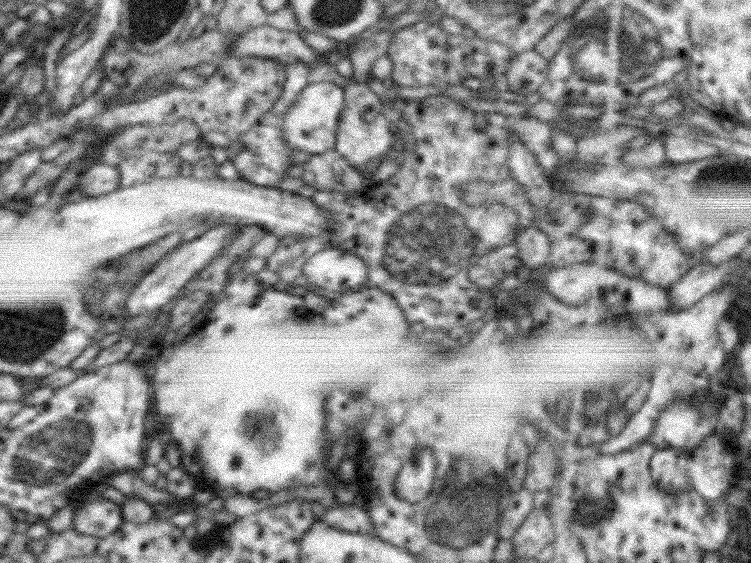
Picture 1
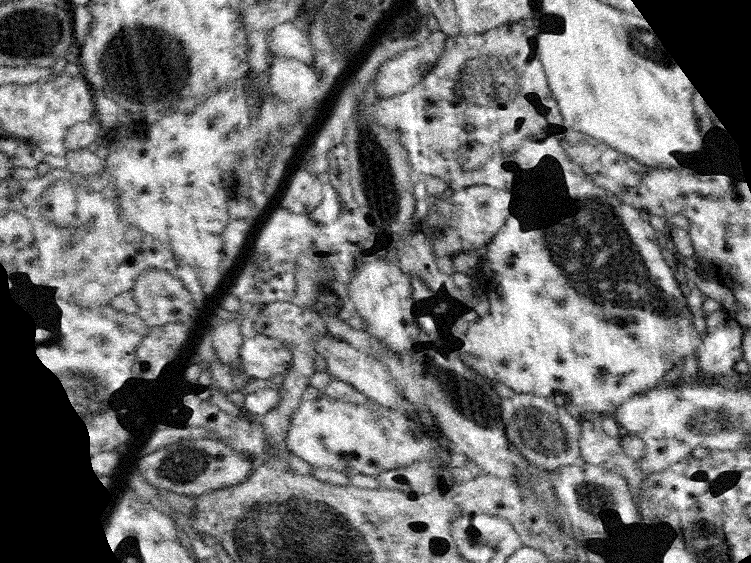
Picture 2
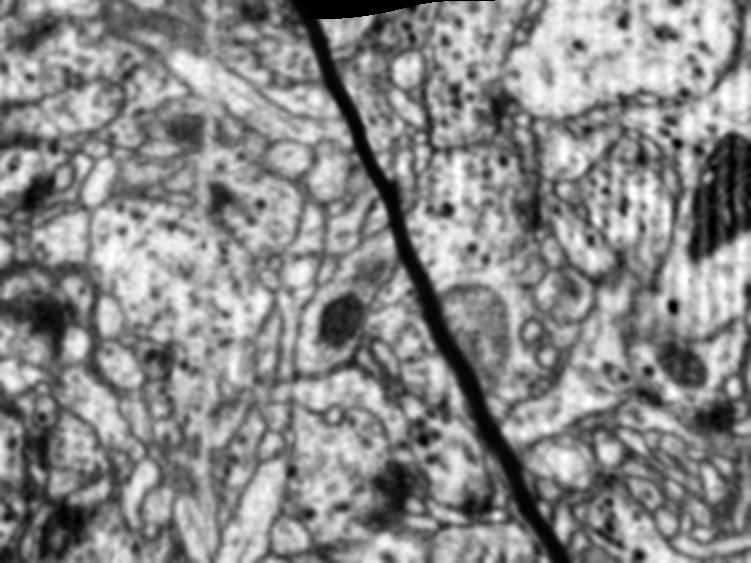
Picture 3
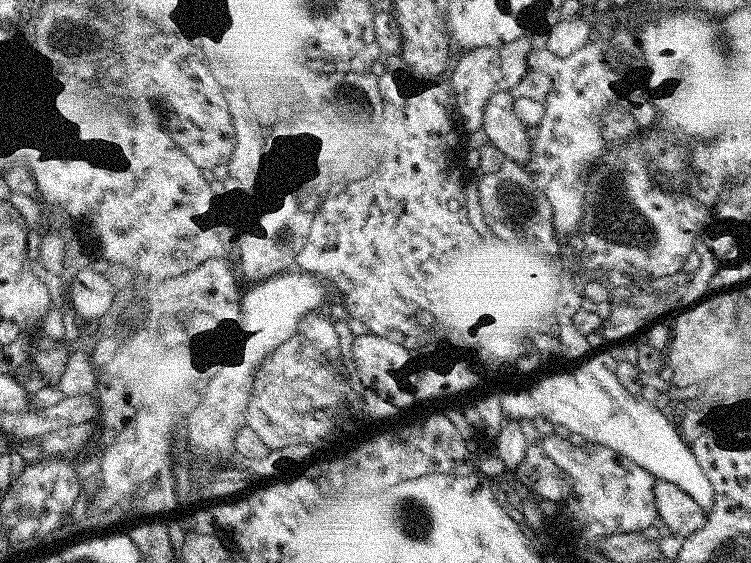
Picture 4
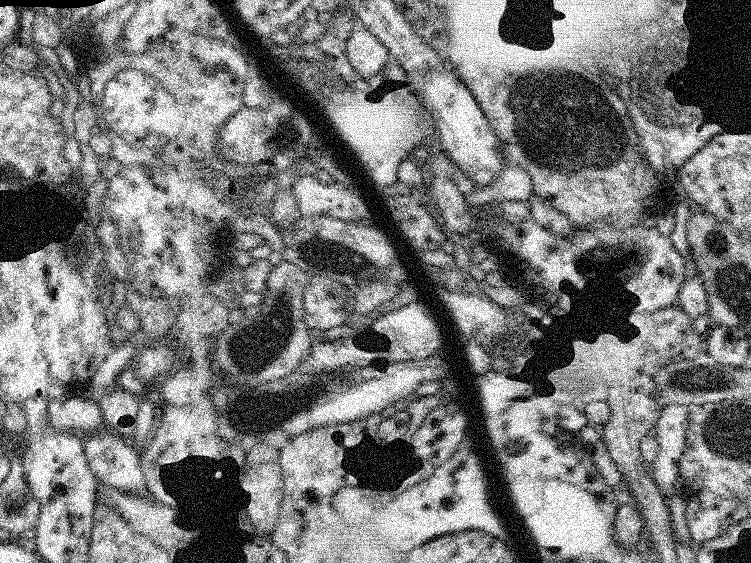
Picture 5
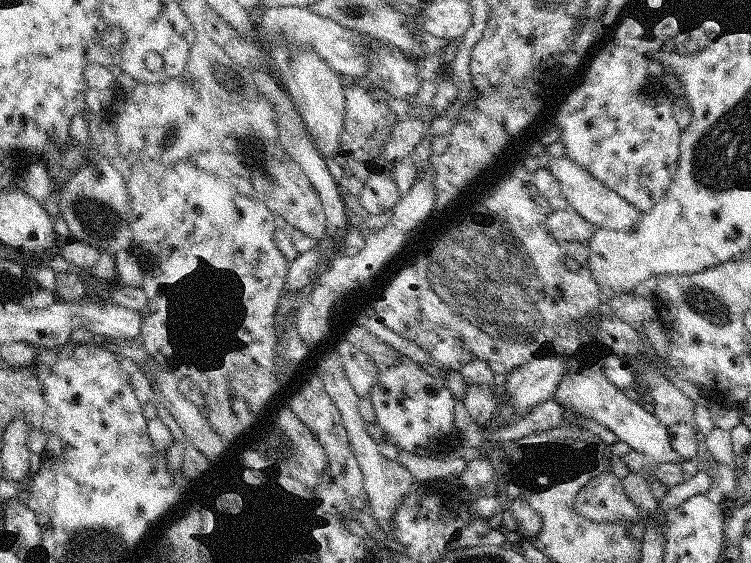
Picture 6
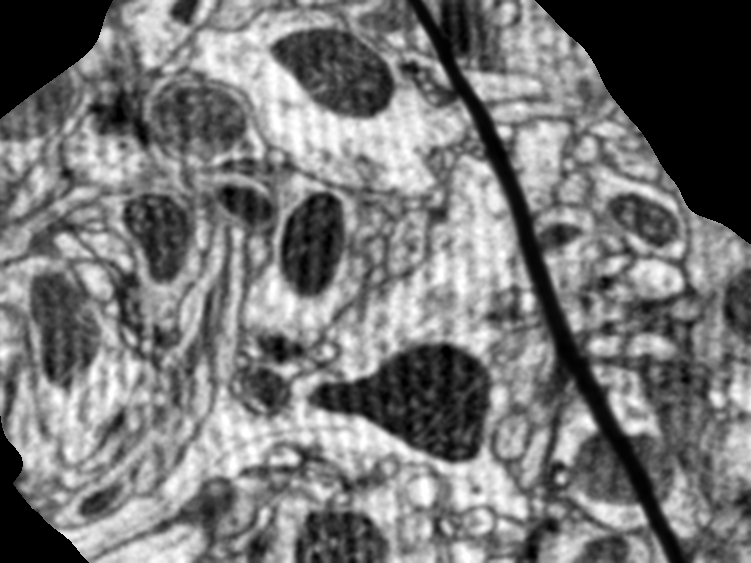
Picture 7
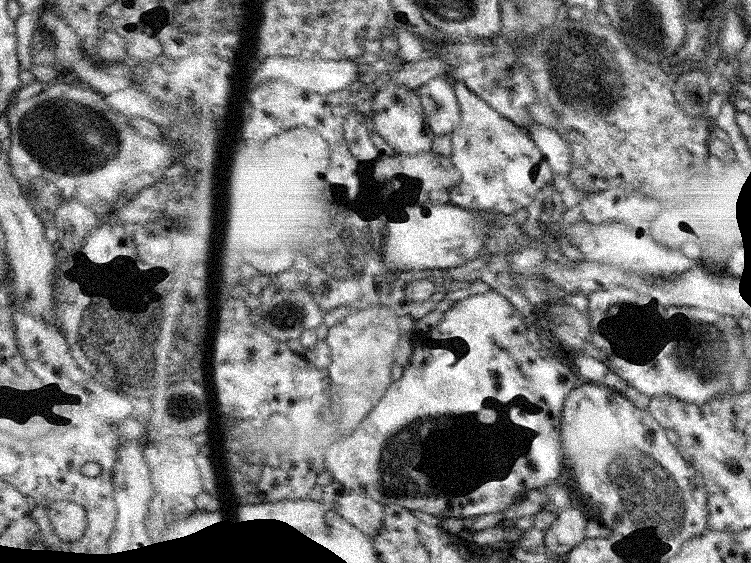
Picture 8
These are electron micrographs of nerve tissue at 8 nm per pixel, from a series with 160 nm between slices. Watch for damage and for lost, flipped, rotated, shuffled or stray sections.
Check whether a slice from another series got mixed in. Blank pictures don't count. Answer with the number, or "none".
7

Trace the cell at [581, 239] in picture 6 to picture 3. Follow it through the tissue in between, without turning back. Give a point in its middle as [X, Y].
[567, 295]

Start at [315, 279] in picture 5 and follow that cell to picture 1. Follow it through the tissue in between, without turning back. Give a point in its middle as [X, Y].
[488, 269]

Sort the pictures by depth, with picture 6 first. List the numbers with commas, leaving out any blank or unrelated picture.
6, 3, 4, 5, 2, 8, 1

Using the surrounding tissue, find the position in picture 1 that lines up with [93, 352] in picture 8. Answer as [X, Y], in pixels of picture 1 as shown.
[628, 406]

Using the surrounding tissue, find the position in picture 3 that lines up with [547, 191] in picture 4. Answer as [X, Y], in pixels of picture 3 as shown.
[584, 283]

